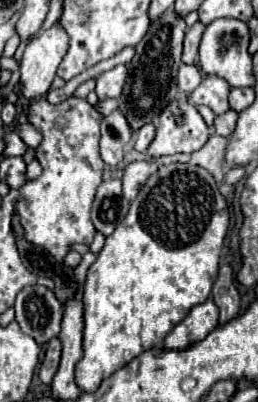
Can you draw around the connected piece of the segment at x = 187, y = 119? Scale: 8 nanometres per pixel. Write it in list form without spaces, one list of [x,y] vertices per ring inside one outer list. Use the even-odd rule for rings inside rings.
[[[178,95],[160,113],[160,123],[156,125],[156,137],[148,147],[148,155],[160,157],[174,153],[192,153],[200,149],[208,137],[210,129],[206,127],[196,105],[188,97]]]

